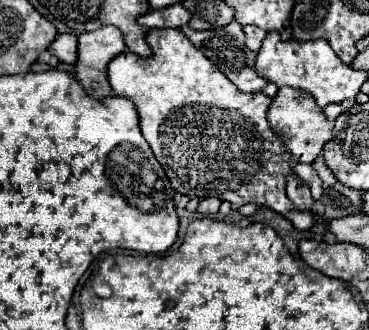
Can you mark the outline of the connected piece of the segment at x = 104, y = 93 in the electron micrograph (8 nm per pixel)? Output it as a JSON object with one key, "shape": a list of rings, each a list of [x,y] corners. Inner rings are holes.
{"shape":[[[103,26],[79,36],[79,60],[75,66],[75,78],[83,90],[93,98],[107,98],[111,84],[107,78],[109,62],[127,52],[121,30],[115,26]]]}

